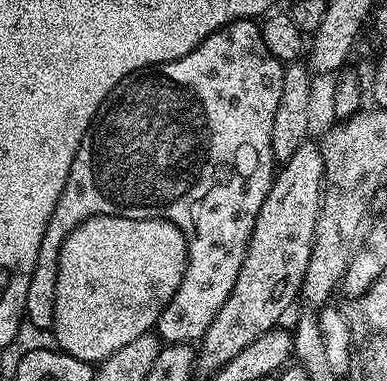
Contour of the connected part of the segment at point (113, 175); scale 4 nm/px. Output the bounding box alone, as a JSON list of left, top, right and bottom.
[25,19,285,344]

